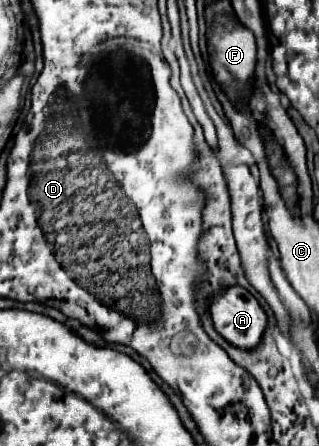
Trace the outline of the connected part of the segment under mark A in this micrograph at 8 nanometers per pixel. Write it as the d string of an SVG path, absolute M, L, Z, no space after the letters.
M229 287L211 301L213 325L229 343L241 349L257 347L267 327L259 301L243 287Z

